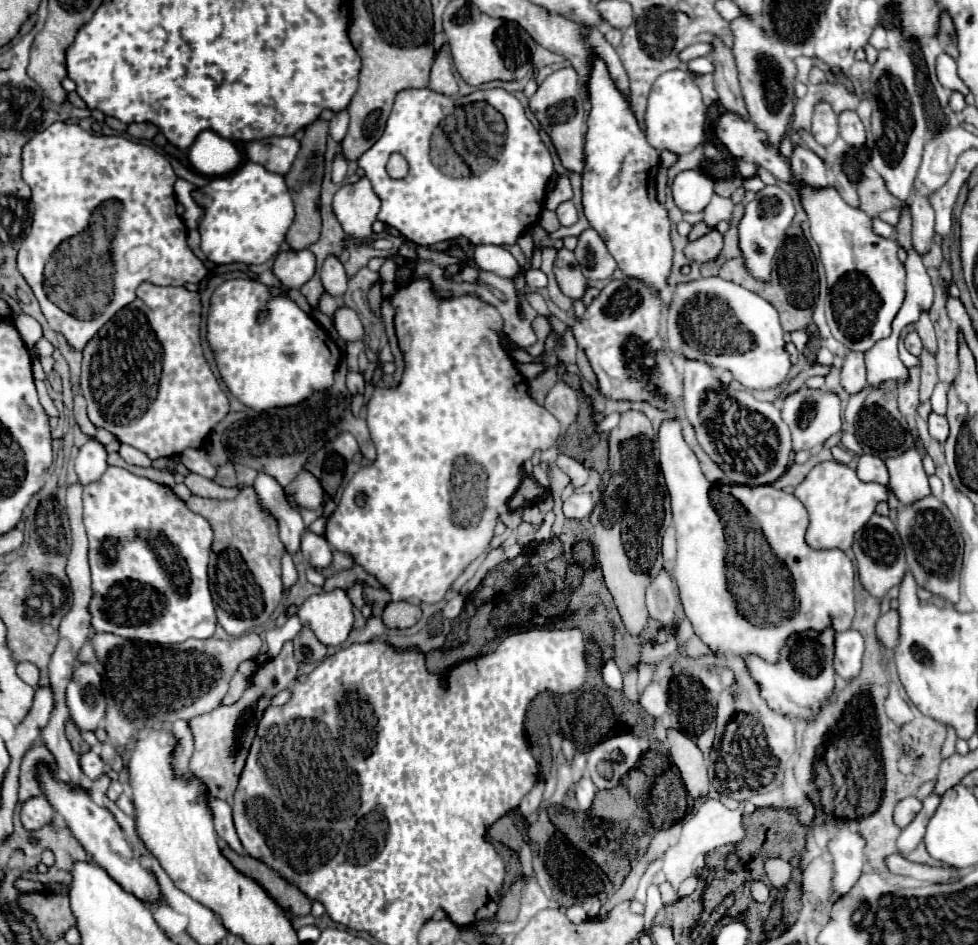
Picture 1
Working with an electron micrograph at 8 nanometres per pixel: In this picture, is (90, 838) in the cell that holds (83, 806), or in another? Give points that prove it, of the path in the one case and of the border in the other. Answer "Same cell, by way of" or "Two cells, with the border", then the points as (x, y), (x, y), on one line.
Same cell, by way of (78, 821)

